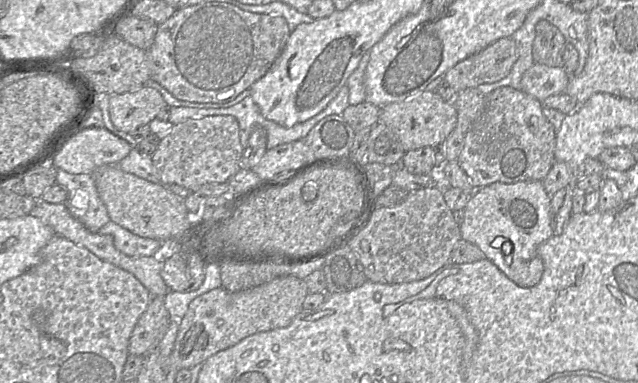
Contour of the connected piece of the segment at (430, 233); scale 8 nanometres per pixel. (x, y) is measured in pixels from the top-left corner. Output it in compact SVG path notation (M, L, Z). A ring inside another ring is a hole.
M432 184L409 193L408 197L396 206L373 210L349 246L363 265L368 281L398 284L423 280L445 264L451 263L451 253L460 239L460 229L453 218L452 211L446 205L443 187Z

